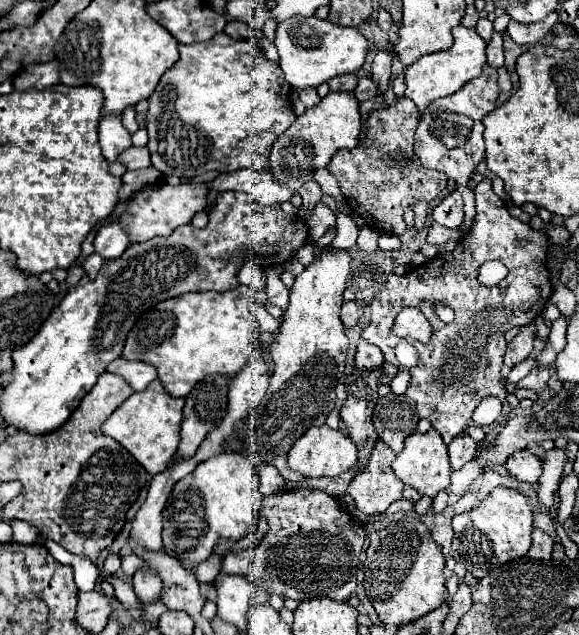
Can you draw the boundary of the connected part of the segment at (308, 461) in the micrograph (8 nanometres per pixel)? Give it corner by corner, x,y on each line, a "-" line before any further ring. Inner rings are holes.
329,426
309,428
289,450
289,466
303,476
337,476
347,472
357,462
357,446
345,438
341,430
331,430

